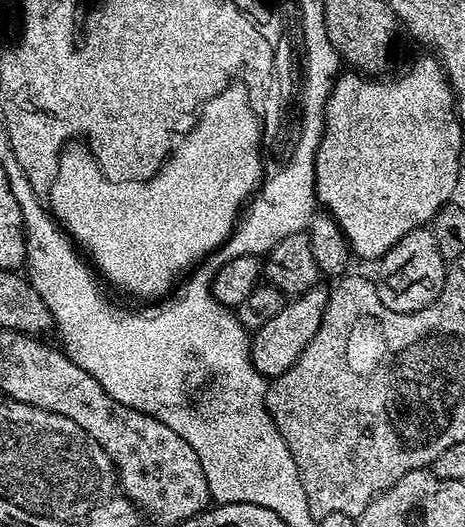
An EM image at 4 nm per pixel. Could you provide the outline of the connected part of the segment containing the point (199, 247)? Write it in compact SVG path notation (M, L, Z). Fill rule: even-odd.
M233 82L205 104L196 124L184 133L175 151L150 180L117 184L101 173L101 167L88 147L81 145L80 148L77 145L80 143L70 143L62 151L47 204L53 219L74 244L84 249L92 267L102 277L105 275L119 291L138 296L141 302L153 302L170 295L180 272L188 273L233 233L243 205L254 195L263 176L261 142L262 122L248 100L248 90L242 83Z

